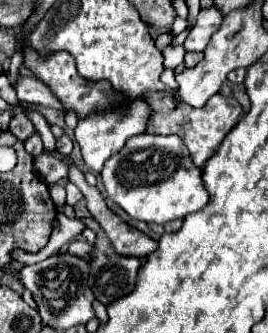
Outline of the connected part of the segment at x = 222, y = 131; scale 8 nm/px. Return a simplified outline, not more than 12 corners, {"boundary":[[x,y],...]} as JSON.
{"boundary":[[172,92],[142,96],[148,134],[180,134],[196,166],[238,124],[236,98],[214,94],[204,108]]}

